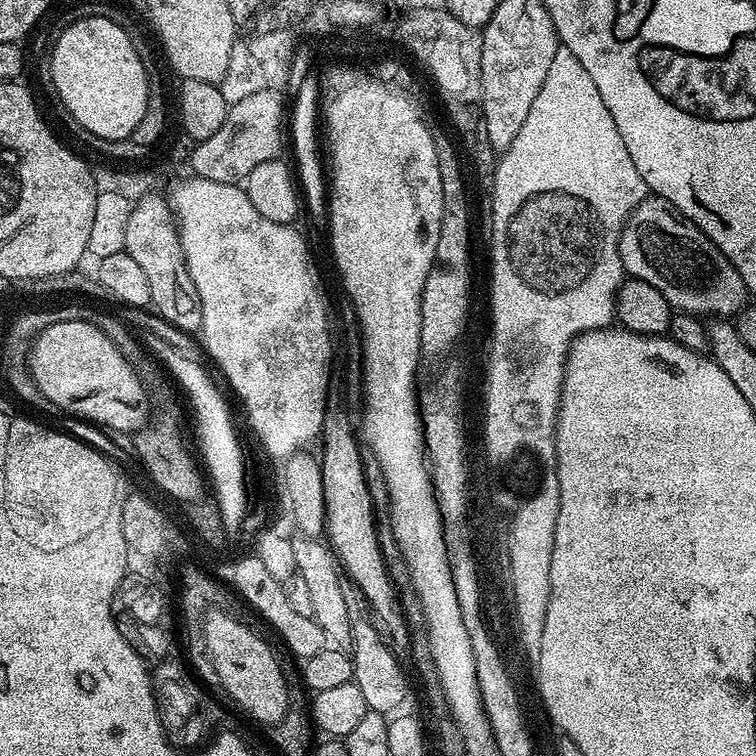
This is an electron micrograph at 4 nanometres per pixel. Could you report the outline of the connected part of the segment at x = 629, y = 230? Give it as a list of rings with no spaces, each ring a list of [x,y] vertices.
[[[649,195],[647,200],[643,200],[628,215],[628,221],[624,223],[620,235],[618,250],[625,273],[633,280],[650,282],[650,286],[654,286],[654,290],[660,290],[666,302],[677,312],[701,318],[708,318],[708,315],[712,315],[712,318],[732,318],[749,303],[748,288],[742,282],[738,270],[734,270],[730,258],[726,258],[726,254],[722,254],[722,250],[718,250],[718,246],[714,246],[714,242],[710,242],[710,238],[706,238],[706,234],[702,234],[702,230],[698,230],[694,222],[690,222],[690,218],[683,216],[661,196]]]

